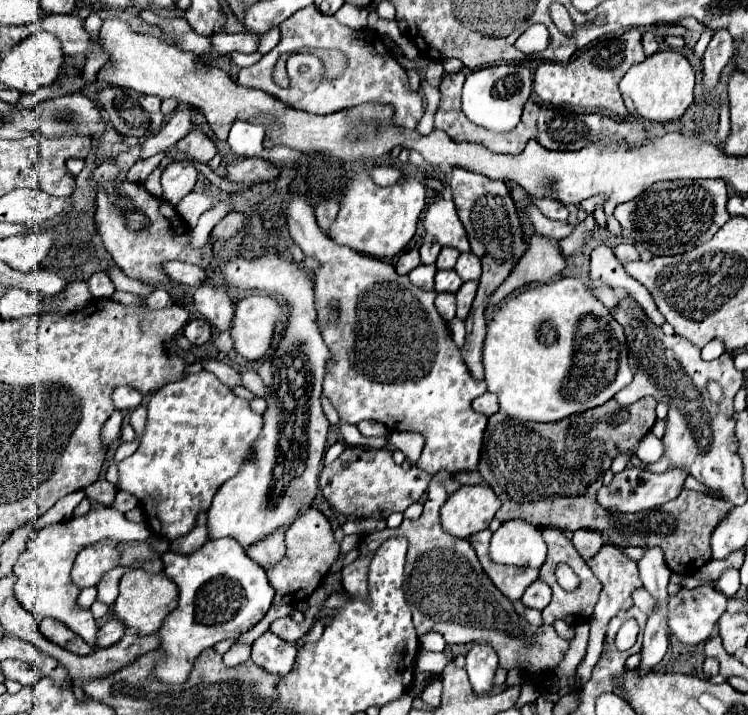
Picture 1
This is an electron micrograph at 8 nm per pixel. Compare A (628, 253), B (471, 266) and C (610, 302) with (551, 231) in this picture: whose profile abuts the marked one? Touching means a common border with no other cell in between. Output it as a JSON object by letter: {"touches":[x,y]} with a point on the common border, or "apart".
{"A":"apart","B":"apart","C":"apart"}

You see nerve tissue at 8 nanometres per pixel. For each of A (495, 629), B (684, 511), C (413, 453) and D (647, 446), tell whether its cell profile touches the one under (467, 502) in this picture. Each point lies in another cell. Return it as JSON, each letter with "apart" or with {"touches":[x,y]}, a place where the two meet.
{"A":{"touches":[441,523]},"B":{"touches":[496,494]},"C":"apart","D":"apart"}

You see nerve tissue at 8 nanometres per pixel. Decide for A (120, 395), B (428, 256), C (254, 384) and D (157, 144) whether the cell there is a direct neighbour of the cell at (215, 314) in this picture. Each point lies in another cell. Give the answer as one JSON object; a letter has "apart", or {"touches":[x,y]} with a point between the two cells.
{"A":"apart","B":"apart","C":"apart","D":"apart"}

